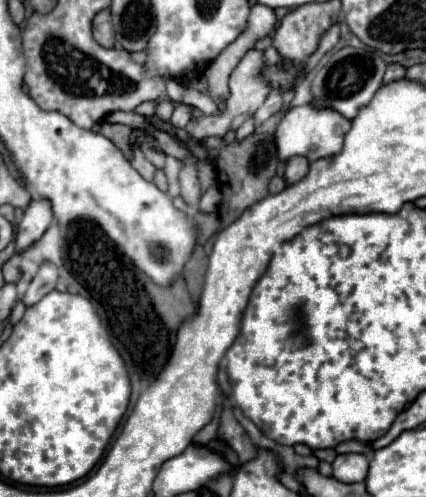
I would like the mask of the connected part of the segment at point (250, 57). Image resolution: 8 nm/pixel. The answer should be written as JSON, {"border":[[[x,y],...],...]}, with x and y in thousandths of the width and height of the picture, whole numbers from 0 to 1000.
{"border":[[[587,99],[568,119],[563,127],[554,131],[554,139],[545,143],[540,159],[535,159],[535,175],[540,175],[540,191],[535,199],[526,203],[526,219],[516,219],[516,227],[507,231],[469,231],[460,239],[451,239],[441,252],[437,252],[437,264],[441,272],[451,272],[455,280],[465,284],[479,284],[488,276],[526,276],[535,264],[554,264],[582,235],[596,231],[596,223],[620,207],[624,191],[634,187],[634,175],[629,167],[610,155],[610,143],[620,135],[620,115],[610,103],[601,99]]]}

